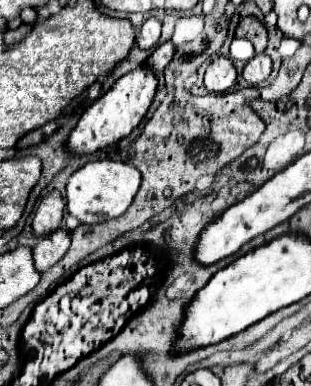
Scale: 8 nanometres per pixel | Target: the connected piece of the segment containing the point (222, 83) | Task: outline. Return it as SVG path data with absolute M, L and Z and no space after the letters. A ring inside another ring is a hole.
M223 55L215 57L205 71L205 87L209 93L225 93L229 87L233 87L235 79L237 71L233 63Z

